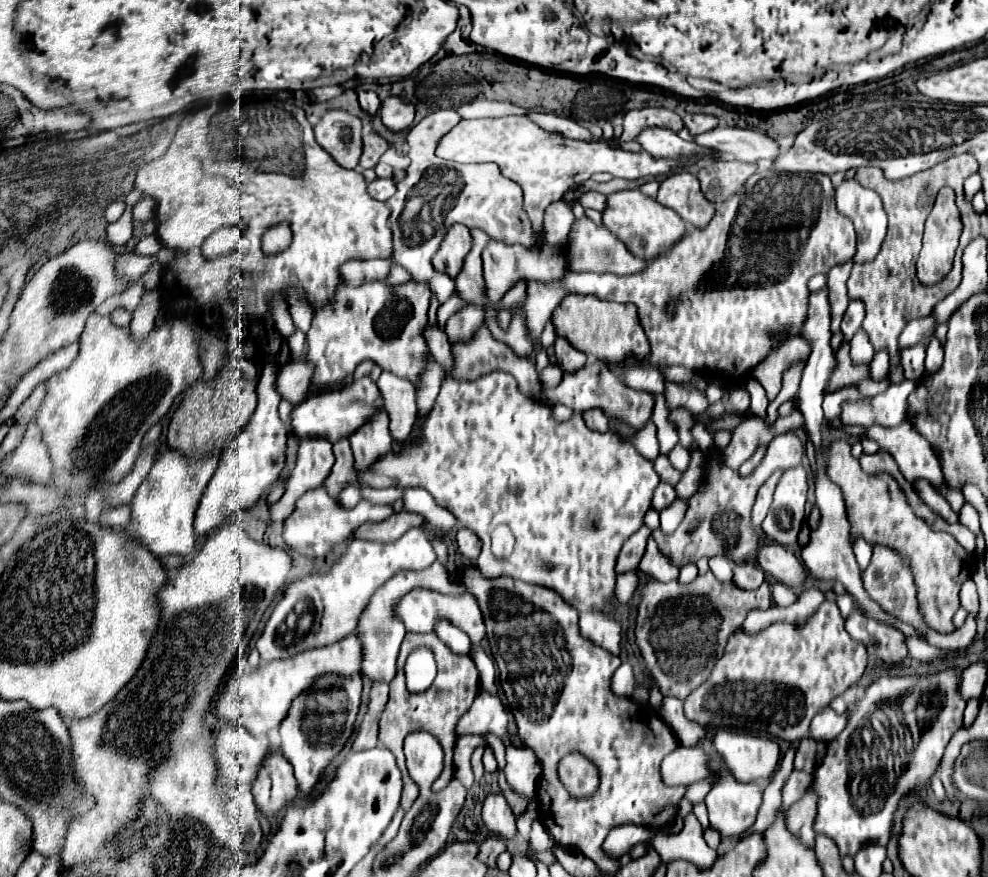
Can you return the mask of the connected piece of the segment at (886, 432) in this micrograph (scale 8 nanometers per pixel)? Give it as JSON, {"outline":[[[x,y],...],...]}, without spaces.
{"outline":[[[901,423],[901,425],[897,425],[897,427],[873,425],[873,427],[867,429],[867,437],[877,439],[877,443],[879,443],[885,451],[889,451],[889,453],[895,457],[899,469],[903,471],[903,475],[905,475],[909,481],[913,481],[915,477],[927,479],[927,481],[935,487],[935,491],[941,493],[941,495],[949,501],[951,507],[953,507],[953,505],[963,505],[963,503],[965,503],[963,493],[961,493],[959,489],[947,487],[947,485],[945,485],[945,477],[943,477],[943,473],[941,473],[941,465],[939,465],[939,461],[935,459],[935,455],[933,455],[933,451],[931,451],[931,445],[927,443],[927,439],[925,439],[911,423]]]}

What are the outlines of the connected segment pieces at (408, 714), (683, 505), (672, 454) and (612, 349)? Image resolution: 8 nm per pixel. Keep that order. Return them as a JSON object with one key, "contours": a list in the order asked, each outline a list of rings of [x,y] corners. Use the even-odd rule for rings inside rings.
{"contours":[[[[407,633],[405,635],[403,645],[401,645],[401,653],[399,653],[399,673],[389,683],[389,701],[387,701],[383,717],[379,721],[379,743],[395,755],[397,767],[403,773],[403,791],[401,791],[401,807],[403,807],[403,811],[407,811],[413,805],[413,801],[417,799],[417,795],[419,795],[419,787],[409,777],[407,767],[405,767],[405,757],[403,757],[403,741],[405,741],[405,737],[409,733],[415,733],[415,731],[427,731],[427,733],[437,737],[437,741],[441,743],[441,747],[445,751],[445,761],[443,761],[443,773],[433,781],[431,789],[433,791],[443,789],[453,777],[451,753],[453,753],[453,745],[455,745],[455,725],[457,725],[459,717],[471,707],[477,693],[479,693],[479,671],[477,671],[473,659],[469,655],[453,653],[435,633]],[[419,647],[427,647],[427,649],[433,651],[435,661],[437,661],[437,677],[435,677],[433,685],[427,691],[409,693],[407,687],[405,687],[403,665],[405,665],[405,659],[411,655],[411,651],[415,651]]],[[[677,499],[677,501],[673,501],[673,505],[665,507],[661,511],[661,529],[665,533],[671,533],[679,525],[679,521],[683,519],[685,509],[687,509],[687,499]]],[[[677,445],[677,447],[673,447],[671,451],[669,451],[669,461],[671,461],[671,465],[673,467],[677,467],[677,469],[687,469],[687,465],[689,465],[689,451],[685,449],[685,447],[681,447],[681,445]]],[[[567,295],[553,311],[553,325],[557,335],[567,337],[575,349],[591,353],[601,361],[625,361],[627,357],[637,357],[637,361],[641,363],[649,361],[649,341],[639,323],[637,307],[631,303],[623,305],[603,301],[593,295]]]]}

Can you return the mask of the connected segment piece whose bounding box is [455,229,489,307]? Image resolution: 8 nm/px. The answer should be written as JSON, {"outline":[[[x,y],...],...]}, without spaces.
{"outline":[[[471,229],[471,237],[473,237],[473,247],[465,257],[465,265],[463,265],[461,273],[455,277],[455,285],[457,285],[459,297],[465,303],[485,307],[489,299],[487,299],[487,291],[485,291],[485,281],[483,281],[481,251],[487,245],[489,235],[485,235],[485,231],[481,231],[481,229]]]}

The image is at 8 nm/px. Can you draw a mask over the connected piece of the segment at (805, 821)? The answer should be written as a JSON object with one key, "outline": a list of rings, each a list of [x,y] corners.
{"outline":[[[811,785],[805,791],[803,799],[793,803],[787,813],[789,829],[801,837],[803,845],[809,845],[809,847],[815,845],[815,831],[813,831],[815,815],[817,815],[817,793],[813,791],[813,785]]]}

